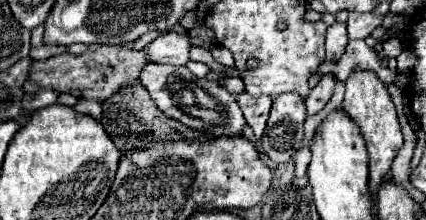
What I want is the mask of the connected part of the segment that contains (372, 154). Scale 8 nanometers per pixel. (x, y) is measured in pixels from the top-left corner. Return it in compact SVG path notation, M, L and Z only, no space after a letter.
M355 67L345 81L345 87L347 89L345 89L343 111L355 121L355 125L361 131L361 137L365 139L365 147L369 153L369 187L373 193L377 193L379 185L385 181L385 175L391 169L391 163L397 151L403 147L403 135L401 135L399 119L397 119L397 109L393 105L387 85L375 75L375 71L363 71Z

